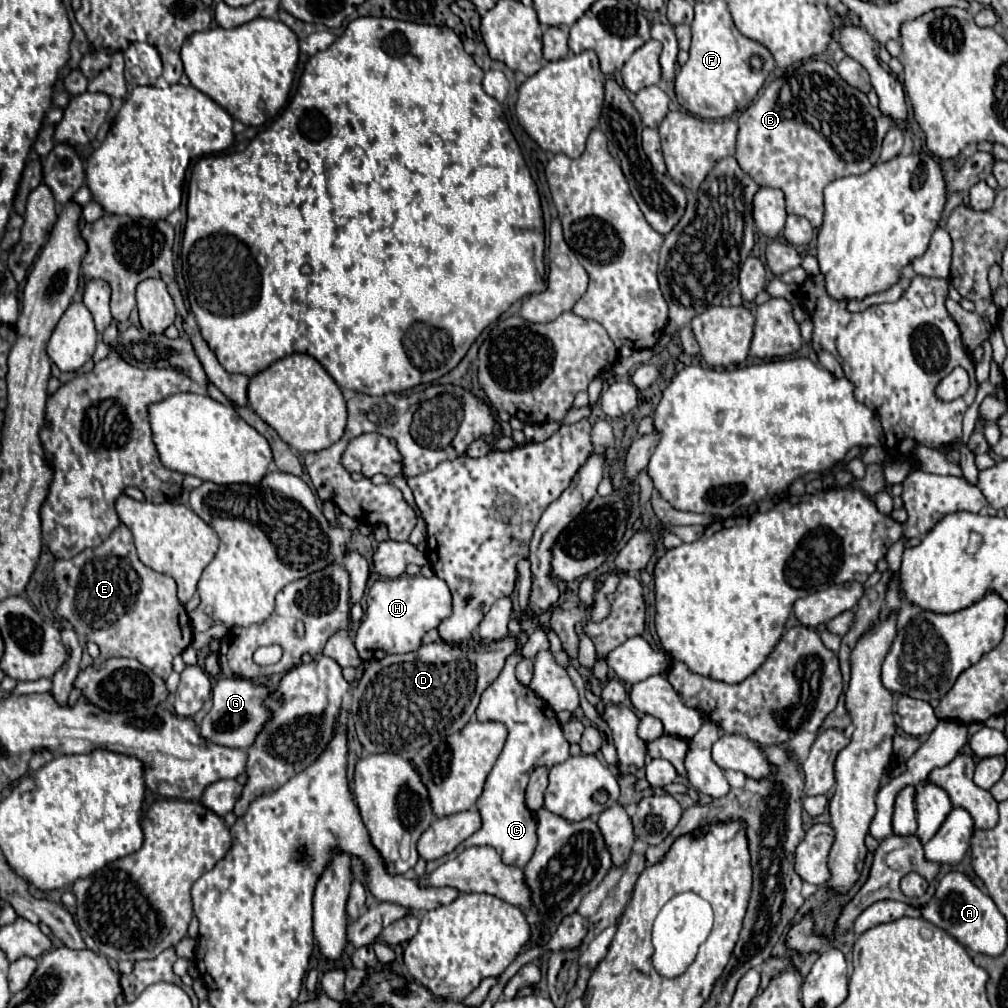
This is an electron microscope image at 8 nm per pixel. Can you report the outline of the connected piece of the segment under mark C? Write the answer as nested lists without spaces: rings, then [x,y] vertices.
[[[513,653],[507,661],[499,677],[485,689],[477,719],[479,721],[501,721],[509,729],[507,743],[503,747],[501,757],[497,759],[493,771],[487,777],[483,795],[477,801],[477,809],[483,819],[483,827],[471,835],[461,847],[473,845],[489,845],[493,847],[507,865],[525,867],[537,847],[537,817],[525,805],[525,789],[527,789],[527,769],[535,769],[539,764],[546,764],[550,760],[550,768],[562,763],[570,756],[570,744],[565,739],[561,725],[553,713],[553,709],[539,699],[529,687],[521,685],[515,679],[515,667],[523,657]]]

